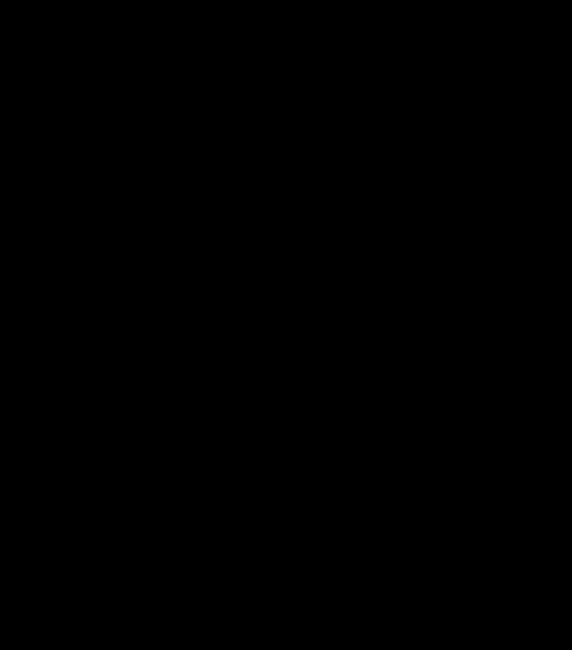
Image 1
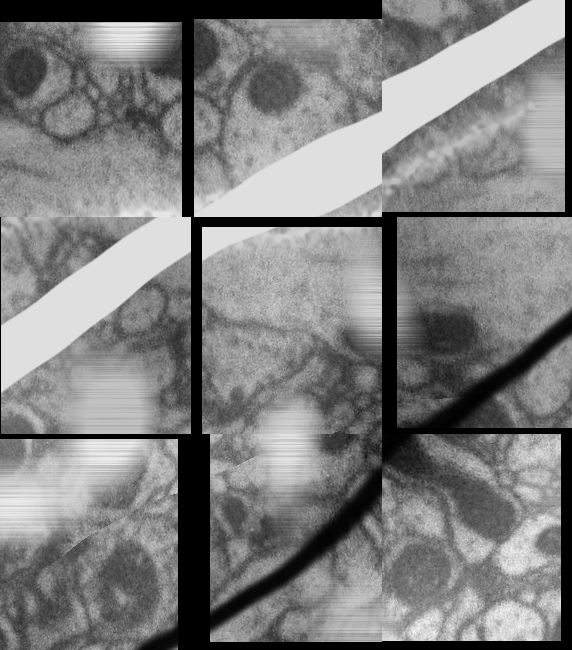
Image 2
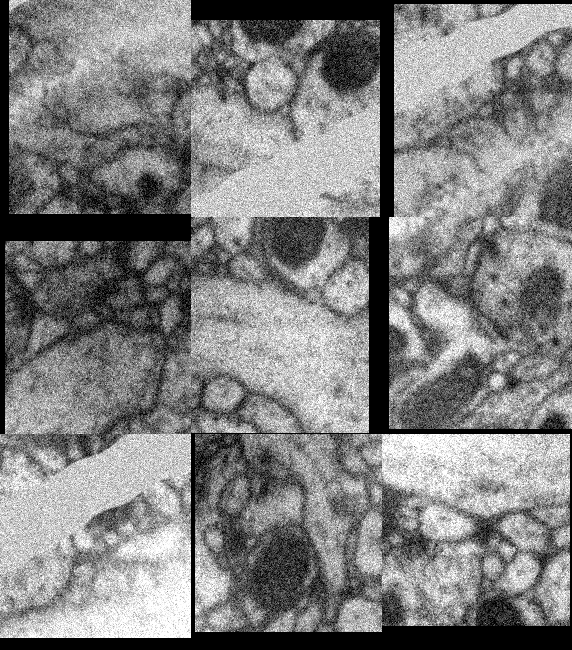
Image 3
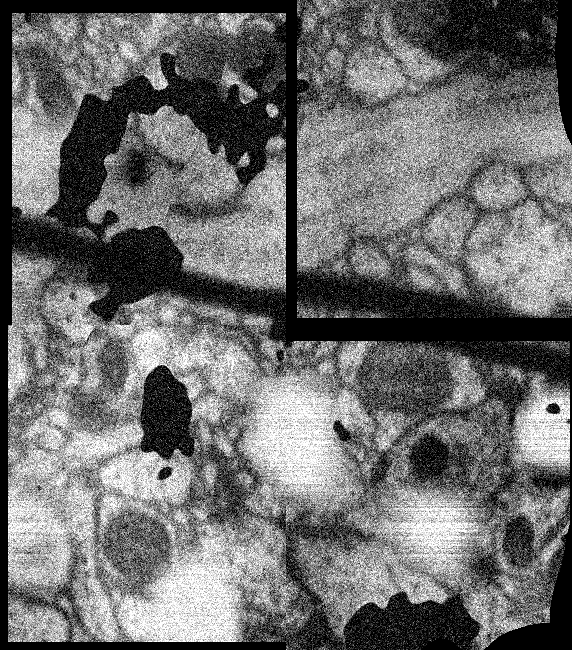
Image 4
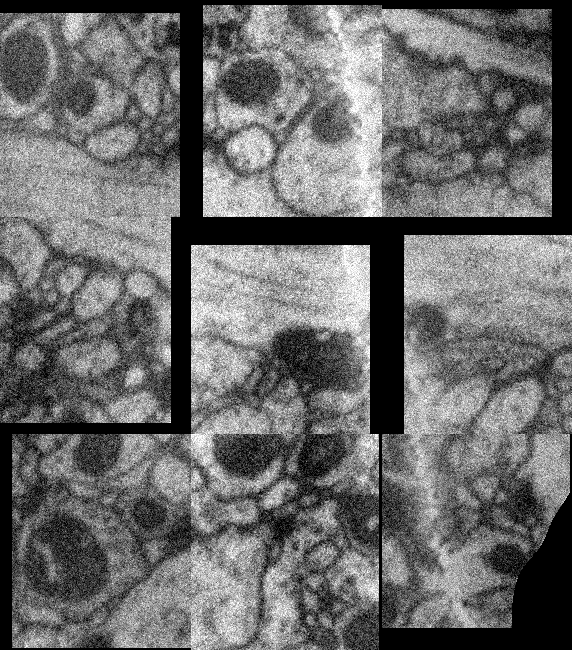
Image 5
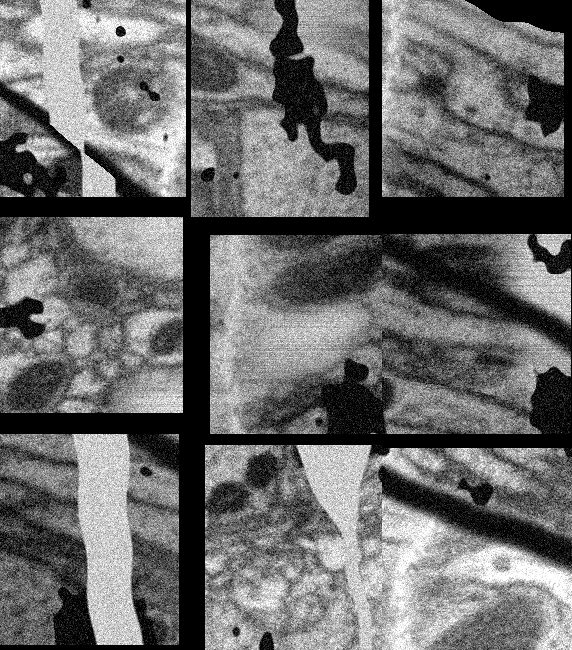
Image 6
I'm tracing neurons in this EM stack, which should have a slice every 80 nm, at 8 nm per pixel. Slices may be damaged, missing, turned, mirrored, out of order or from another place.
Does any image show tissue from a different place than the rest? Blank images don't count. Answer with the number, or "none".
6

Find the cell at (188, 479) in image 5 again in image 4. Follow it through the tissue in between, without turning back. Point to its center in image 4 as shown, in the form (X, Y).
(346, 413)

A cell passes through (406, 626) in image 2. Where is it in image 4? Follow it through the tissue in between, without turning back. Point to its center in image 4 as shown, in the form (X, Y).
(139, 620)

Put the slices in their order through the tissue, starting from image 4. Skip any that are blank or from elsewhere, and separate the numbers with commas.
4, 3, 2, 5

